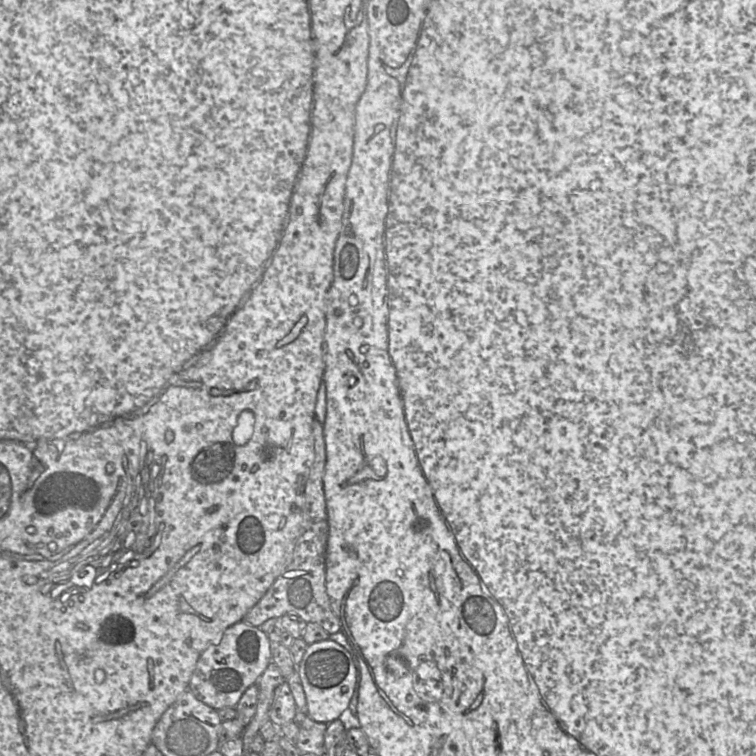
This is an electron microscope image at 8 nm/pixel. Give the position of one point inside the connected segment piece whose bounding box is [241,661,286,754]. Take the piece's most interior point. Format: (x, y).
(271, 678)

